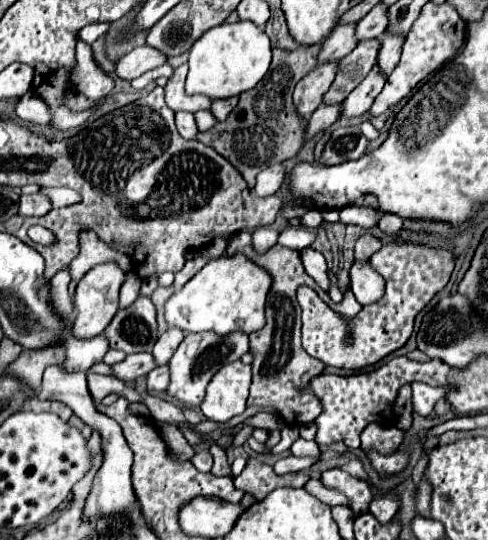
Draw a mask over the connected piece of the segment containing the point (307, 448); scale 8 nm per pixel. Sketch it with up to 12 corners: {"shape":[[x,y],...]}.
{"shape":[[297,439],[291,445],[295,457],[319,459],[315,441]]}

